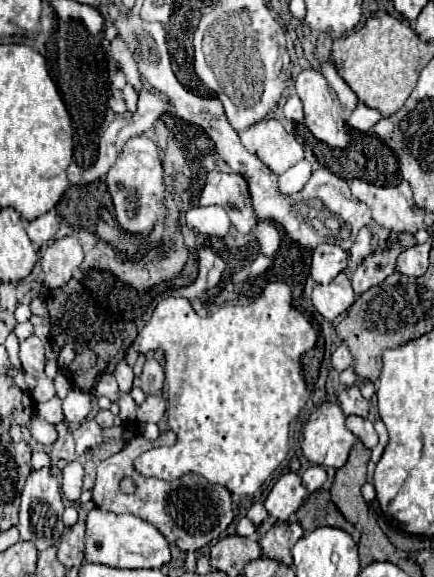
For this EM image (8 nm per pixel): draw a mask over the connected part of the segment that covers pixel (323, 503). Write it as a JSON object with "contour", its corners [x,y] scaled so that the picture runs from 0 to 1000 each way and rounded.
{"contour":[[[735,847],[735,851],[717,854],[707,861],[707,872],[698,872],[694,886],[684,889],[684,896],[689,896],[689,906],[707,920],[753,910],[753,913],[795,917],[820,941],[829,934],[829,924],[790,899],[790,893],[781,889],[781,882],[767,875],[767,868],[758,861],[758,851],[749,851],[749,847]]]}

